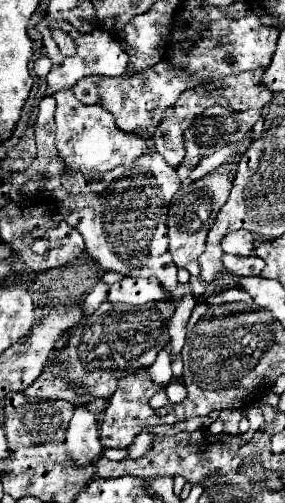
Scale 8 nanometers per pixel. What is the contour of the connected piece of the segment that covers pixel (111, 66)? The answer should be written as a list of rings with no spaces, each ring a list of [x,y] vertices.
[[[43,16],[41,22],[35,26],[37,30],[41,30],[41,34],[43,34],[43,46],[47,48],[47,54],[49,54],[49,58],[53,62],[53,68],[47,74],[47,90],[45,90],[45,94],[53,96],[55,92],[59,92],[63,88],[73,88],[73,84],[77,80],[81,80],[85,76],[91,76],[91,74],[99,74],[99,76],[121,76],[121,74],[125,74],[127,64],[129,64],[129,54],[121,48],[119,42],[115,42],[115,38],[111,34],[107,34],[105,30],[99,30],[99,28],[95,28],[89,34],[83,34],[79,30],[71,30],[73,40],[77,42],[77,54],[73,58],[65,58],[65,56],[61,56],[57,44],[51,38],[49,26],[53,26],[53,24],[55,24],[53,18]]]

